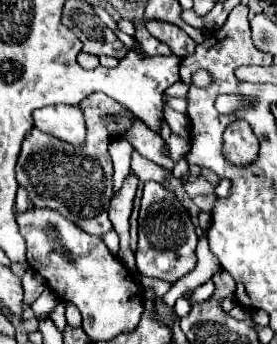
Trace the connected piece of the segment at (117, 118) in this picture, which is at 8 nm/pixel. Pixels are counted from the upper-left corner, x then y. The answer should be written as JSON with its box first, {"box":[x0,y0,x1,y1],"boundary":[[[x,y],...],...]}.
{"box":[17,93,137,237],"boundary":[[[91,93],[77,106],[83,109],[87,119],[85,143],[79,147],[71,147],[61,139],[35,137],[33,133],[29,133],[23,141],[17,161],[17,183],[27,189],[33,207],[55,209],[89,235],[101,237],[103,233],[113,229],[107,217],[109,201],[112,199],[113,175],[113,165],[107,147],[113,139],[121,137],[137,117],[131,115],[131,111],[127,113],[123,105],[115,103],[103,93]]]}

